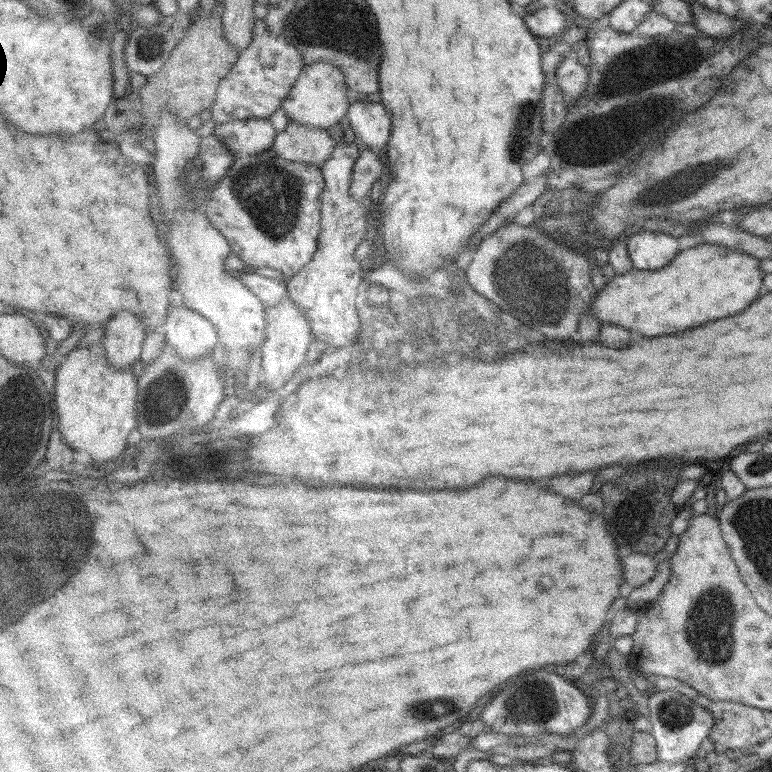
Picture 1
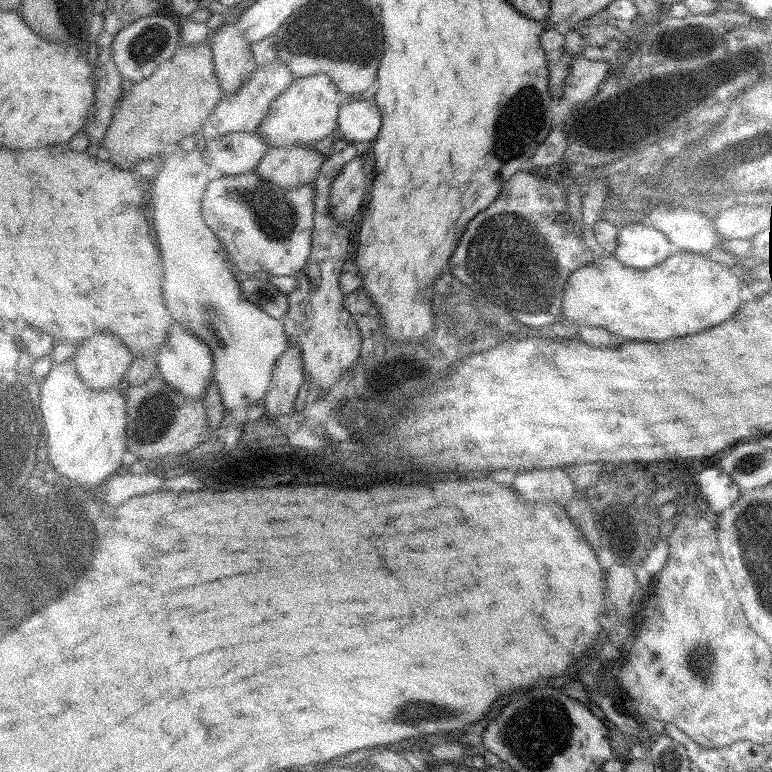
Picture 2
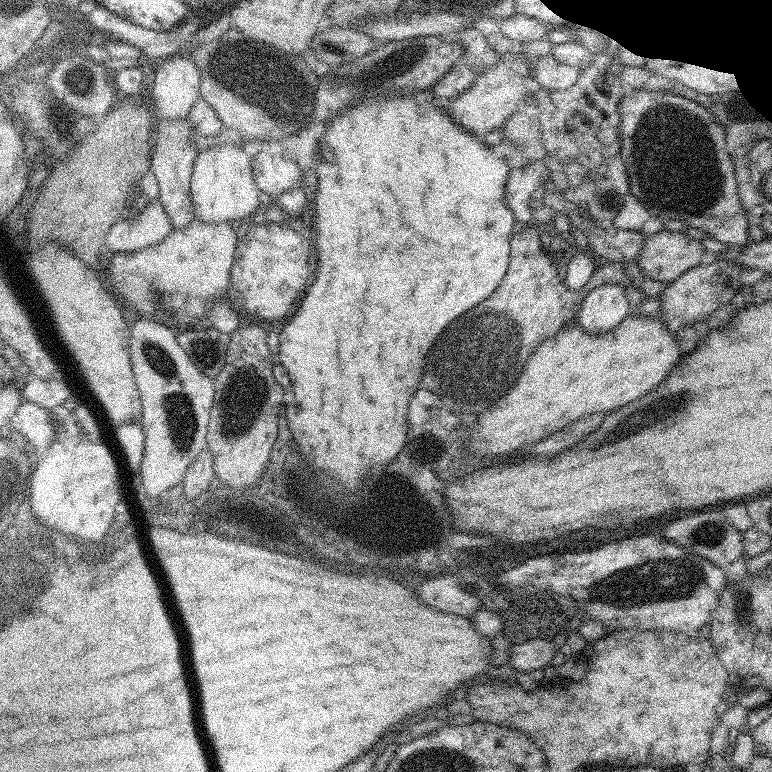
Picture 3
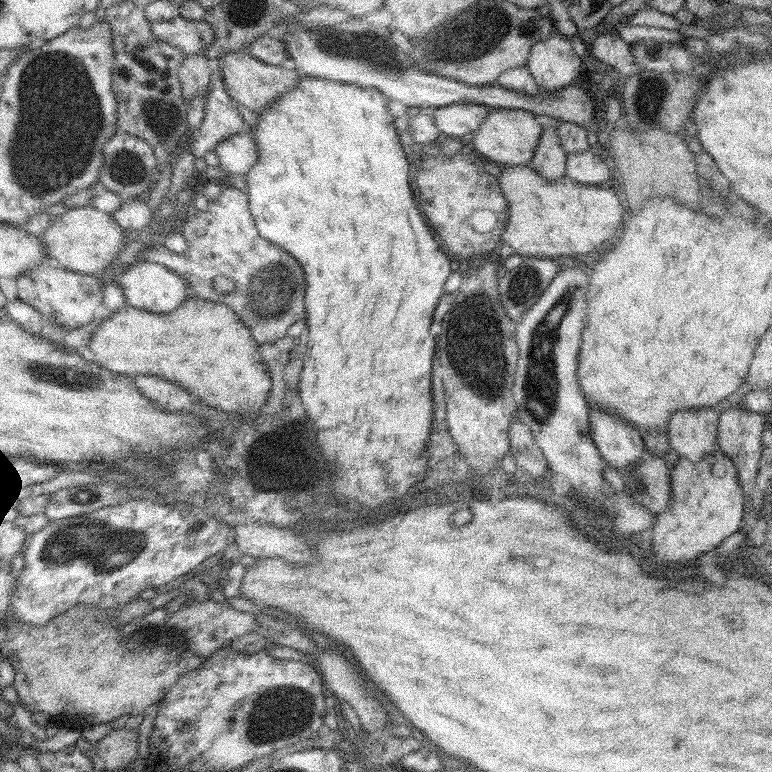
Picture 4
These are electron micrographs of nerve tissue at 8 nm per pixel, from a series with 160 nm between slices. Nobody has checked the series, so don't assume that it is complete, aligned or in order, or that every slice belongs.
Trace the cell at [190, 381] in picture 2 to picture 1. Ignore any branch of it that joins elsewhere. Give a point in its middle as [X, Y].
[193, 338]

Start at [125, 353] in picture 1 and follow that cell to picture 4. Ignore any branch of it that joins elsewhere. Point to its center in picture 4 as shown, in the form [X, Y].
[691, 434]

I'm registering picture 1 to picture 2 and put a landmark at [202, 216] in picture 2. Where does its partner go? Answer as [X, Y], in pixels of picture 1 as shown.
[203, 210]

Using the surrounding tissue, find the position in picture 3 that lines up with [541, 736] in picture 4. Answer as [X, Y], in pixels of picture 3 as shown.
[191, 758]

